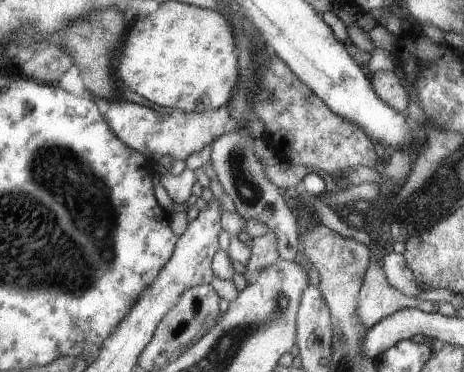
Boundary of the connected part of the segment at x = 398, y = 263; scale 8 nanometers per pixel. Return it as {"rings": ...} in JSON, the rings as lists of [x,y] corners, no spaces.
{"rings":[[[387,253],[381,259],[383,272],[388,282],[405,295],[416,297],[422,290],[414,278],[413,272],[408,268],[402,253]]]}

